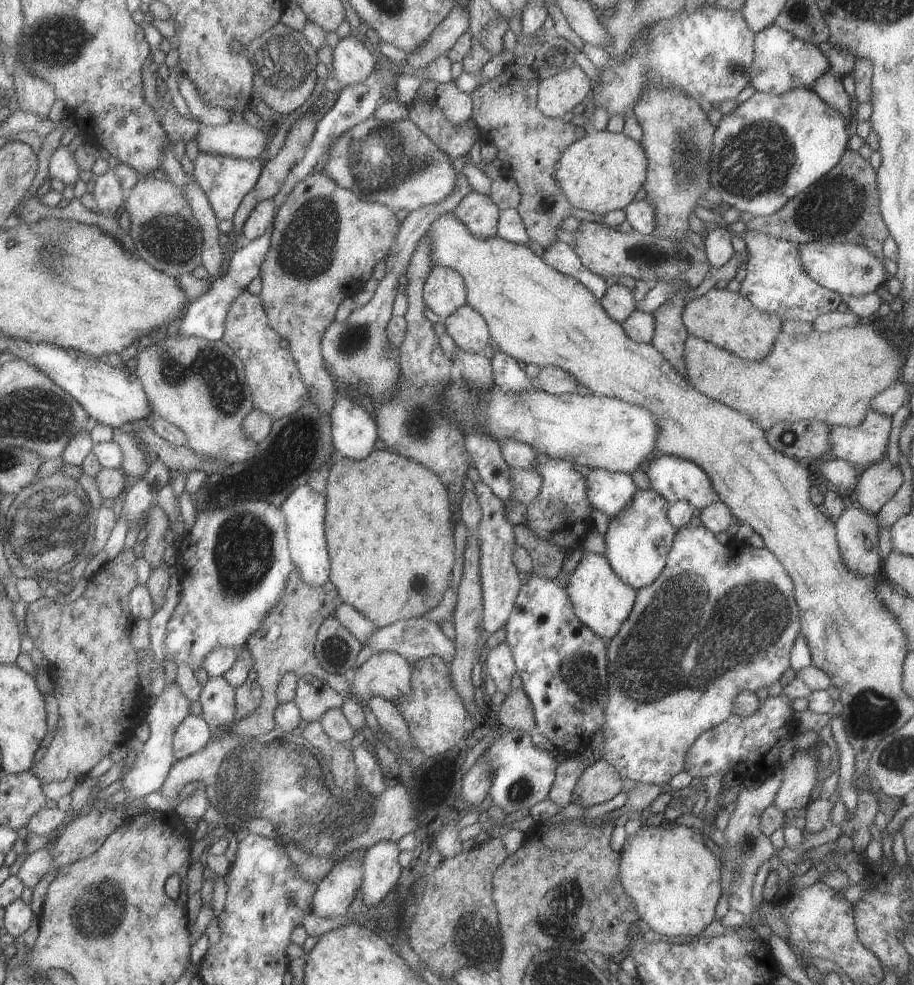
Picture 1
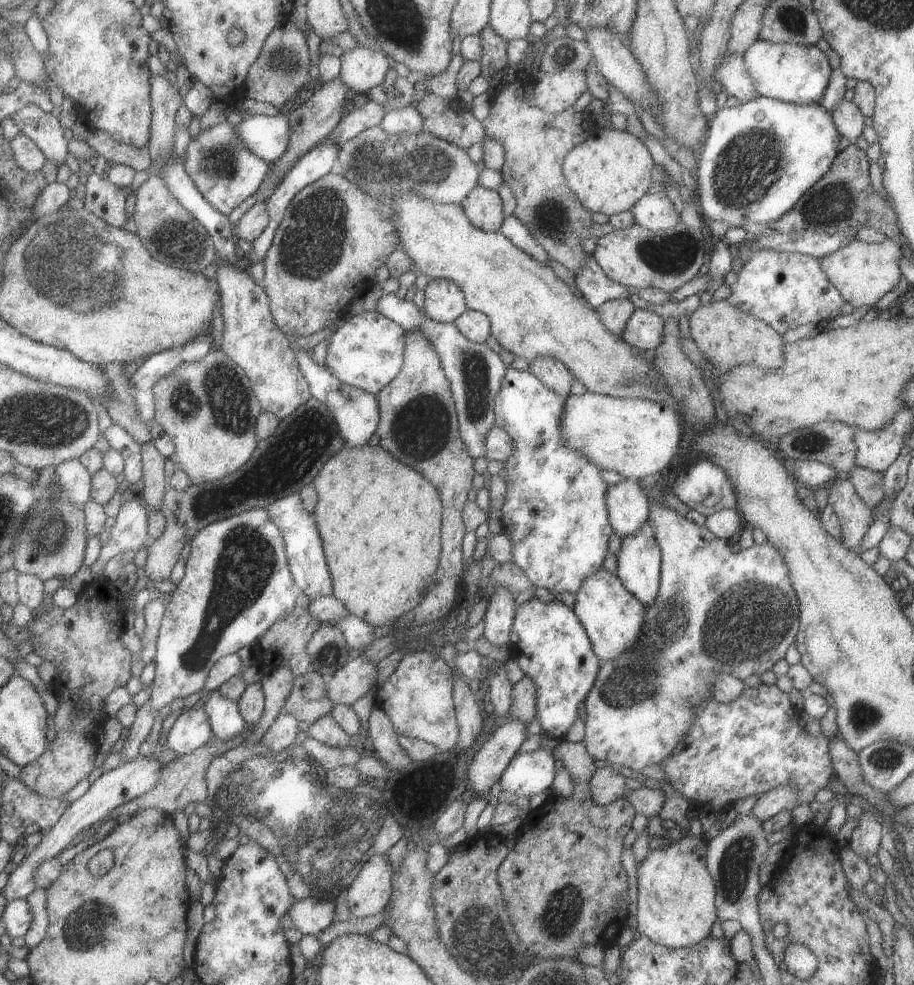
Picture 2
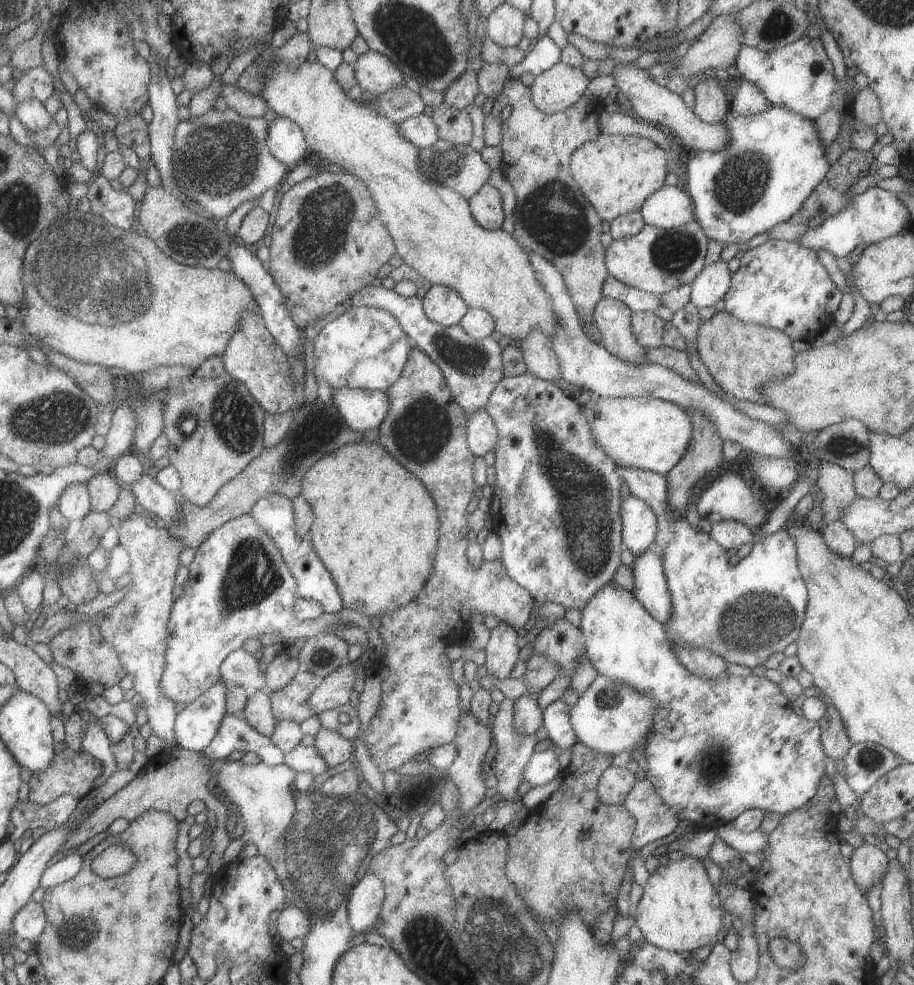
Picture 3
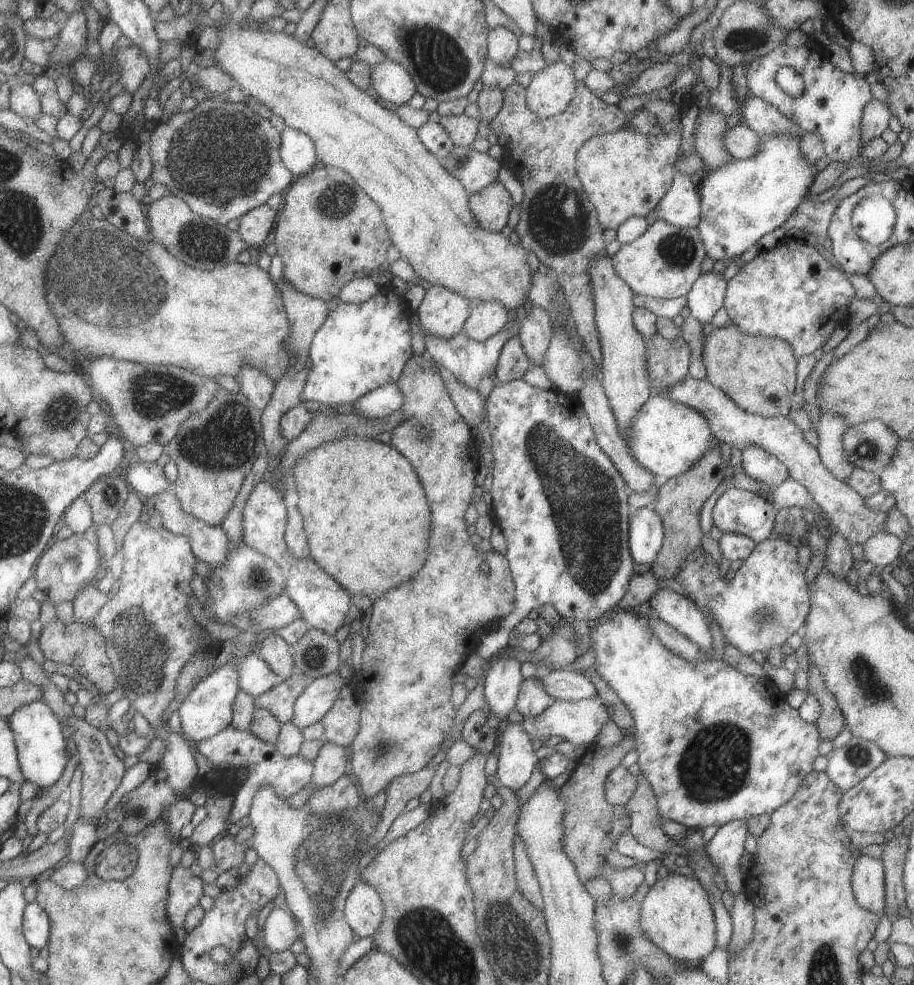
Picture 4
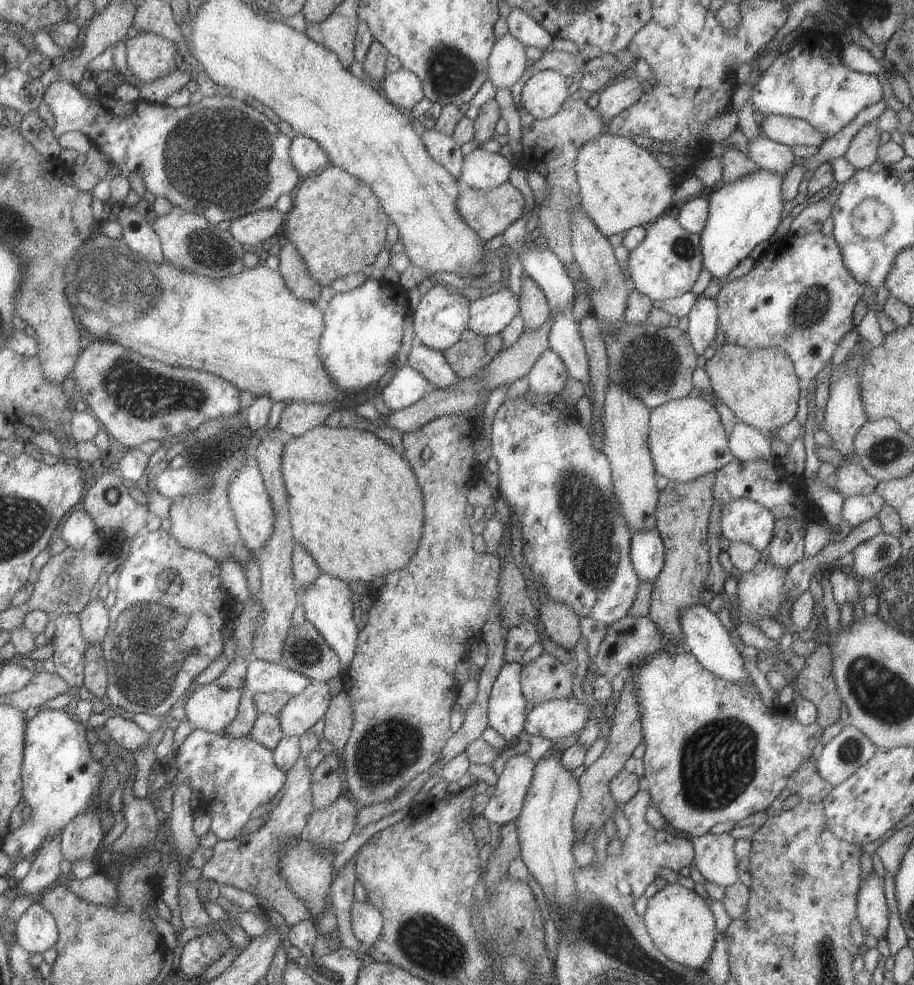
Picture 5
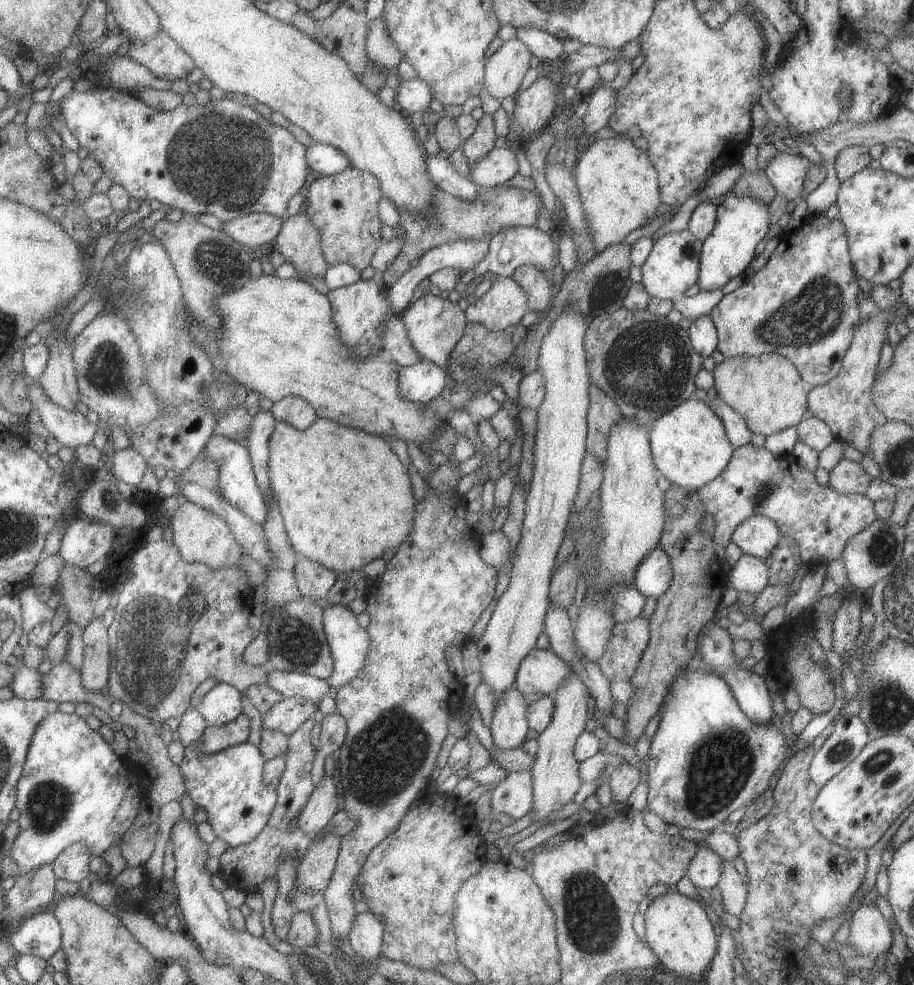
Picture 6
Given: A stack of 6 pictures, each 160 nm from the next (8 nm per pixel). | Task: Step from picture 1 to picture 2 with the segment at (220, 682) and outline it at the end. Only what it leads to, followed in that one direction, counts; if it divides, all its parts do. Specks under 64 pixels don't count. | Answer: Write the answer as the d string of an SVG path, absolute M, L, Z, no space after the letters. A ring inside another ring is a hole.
M218 689L206 693L202 701L205 703L202 708L207 714L212 735L221 742L245 732L247 724L243 721L236 702L221 696Z

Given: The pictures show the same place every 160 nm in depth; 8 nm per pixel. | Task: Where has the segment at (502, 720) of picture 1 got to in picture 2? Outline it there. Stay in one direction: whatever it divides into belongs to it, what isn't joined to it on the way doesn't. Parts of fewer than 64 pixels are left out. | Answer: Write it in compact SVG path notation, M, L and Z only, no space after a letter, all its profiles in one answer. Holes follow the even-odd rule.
M523 676L512 685L511 706L507 710L507 719L515 718L529 725L535 714L535 684L531 678Z

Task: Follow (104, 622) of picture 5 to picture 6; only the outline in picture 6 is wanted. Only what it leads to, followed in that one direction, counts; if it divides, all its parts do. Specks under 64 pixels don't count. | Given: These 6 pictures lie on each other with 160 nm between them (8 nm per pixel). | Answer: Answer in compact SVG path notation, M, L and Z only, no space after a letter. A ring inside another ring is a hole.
M94 616L82 630L84 659L80 681L84 690L99 692L106 684L109 668L109 645L106 626Z

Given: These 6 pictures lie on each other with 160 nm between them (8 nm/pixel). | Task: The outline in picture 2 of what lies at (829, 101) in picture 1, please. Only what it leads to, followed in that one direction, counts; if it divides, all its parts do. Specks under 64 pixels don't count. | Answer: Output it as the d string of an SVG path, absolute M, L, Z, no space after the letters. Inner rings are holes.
M843 99L839 104L835 104L830 116L837 133L850 143L854 143L861 136L865 127L864 117L852 101Z

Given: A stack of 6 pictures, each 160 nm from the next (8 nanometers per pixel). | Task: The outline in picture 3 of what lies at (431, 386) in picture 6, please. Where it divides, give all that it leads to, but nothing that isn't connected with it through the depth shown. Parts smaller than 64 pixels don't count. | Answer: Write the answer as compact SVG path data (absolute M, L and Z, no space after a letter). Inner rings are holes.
M337 388L331 390L331 402L343 423L361 433L377 429L389 410L387 394L376 389Z

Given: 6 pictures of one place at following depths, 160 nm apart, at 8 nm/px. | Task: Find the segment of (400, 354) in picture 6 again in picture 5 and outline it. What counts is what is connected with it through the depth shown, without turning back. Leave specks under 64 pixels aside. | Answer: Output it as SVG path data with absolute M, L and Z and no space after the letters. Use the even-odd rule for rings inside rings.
M419 342L413 343L406 360L406 364L422 374L435 389L444 389L461 380L439 351Z

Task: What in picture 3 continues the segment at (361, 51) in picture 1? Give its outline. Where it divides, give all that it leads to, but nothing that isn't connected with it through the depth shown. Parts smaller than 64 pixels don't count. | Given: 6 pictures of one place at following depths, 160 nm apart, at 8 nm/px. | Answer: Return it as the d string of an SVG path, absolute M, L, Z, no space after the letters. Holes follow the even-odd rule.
M370 49L354 63L355 80L361 91L370 92L376 99L387 90L405 86L404 75L385 56Z

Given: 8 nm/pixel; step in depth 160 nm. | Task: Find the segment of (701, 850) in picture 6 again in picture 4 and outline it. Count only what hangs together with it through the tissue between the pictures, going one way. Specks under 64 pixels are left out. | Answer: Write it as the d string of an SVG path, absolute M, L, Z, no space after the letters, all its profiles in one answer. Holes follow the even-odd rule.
M729 821L718 826L711 840L704 845L712 863L715 863L718 868L717 873L725 878L727 889L732 896L737 896L739 893L745 893L745 883L748 879L747 876L739 870L739 857L743 854L744 840L747 835L748 830L746 821Z

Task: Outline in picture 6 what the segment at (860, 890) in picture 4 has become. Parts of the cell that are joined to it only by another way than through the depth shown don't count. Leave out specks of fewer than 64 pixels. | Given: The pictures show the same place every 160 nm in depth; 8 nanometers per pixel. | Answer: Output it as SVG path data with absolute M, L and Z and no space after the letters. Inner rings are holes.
M875 903L862 904L851 915L847 943L854 945L859 955L875 960L892 943L889 927Z

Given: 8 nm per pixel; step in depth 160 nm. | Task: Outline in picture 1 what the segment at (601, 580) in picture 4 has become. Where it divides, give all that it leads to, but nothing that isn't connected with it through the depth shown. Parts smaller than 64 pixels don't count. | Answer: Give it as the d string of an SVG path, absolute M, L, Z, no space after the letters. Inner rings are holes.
M495 348L493 358L490 360L493 374L493 385L501 388L503 392L521 394L531 392L535 386L535 380L531 379L524 370L519 368L515 358L507 356ZM536 452L537 468L535 472L541 478L539 493L535 498L525 505L526 522L525 528L538 540L551 542L558 549L568 550L580 549L584 551L583 544L587 532L591 530L592 520L590 513L593 508L587 500L587 486L585 478L577 472L571 462L551 458Z

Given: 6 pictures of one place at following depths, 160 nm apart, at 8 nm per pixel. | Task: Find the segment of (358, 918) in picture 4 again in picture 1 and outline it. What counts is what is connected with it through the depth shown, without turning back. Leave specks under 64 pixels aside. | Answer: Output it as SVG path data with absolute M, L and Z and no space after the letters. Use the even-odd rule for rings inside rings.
M377 842L367 849L361 864L361 890L363 914L371 906L379 904L399 883L402 868L399 866L400 851L395 842Z

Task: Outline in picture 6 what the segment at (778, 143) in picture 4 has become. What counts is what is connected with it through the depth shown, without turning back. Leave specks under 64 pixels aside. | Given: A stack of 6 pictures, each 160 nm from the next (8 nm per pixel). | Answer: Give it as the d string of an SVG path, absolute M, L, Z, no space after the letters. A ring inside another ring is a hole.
M727 193L716 203L716 221L711 232L702 240L698 285L701 291L720 289L731 278L743 275L753 260L755 245L767 234L770 216L767 205L749 195Z

